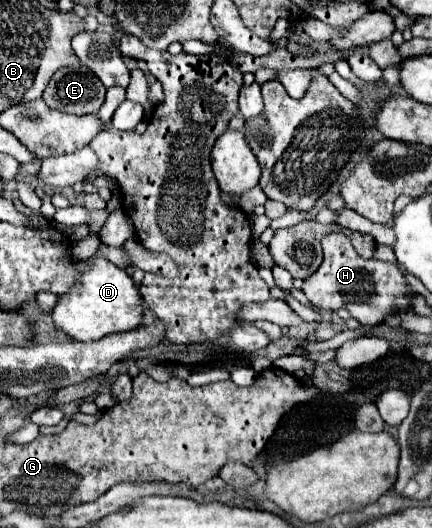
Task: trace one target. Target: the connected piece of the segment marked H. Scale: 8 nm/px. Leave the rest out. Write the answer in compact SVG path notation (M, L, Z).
M341 232L327 234L321 241L321 247L325 254L323 264L303 284L303 292L313 306L327 310L347 308L351 318L359 320L361 326L377 326L389 314L411 308L413 288L399 266L375 258L361 258L351 246L351 240Z

